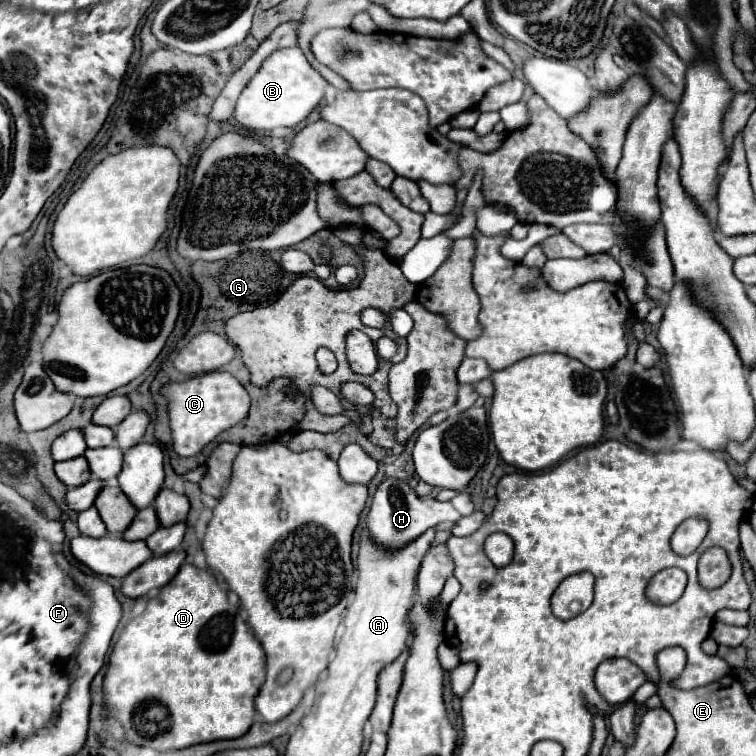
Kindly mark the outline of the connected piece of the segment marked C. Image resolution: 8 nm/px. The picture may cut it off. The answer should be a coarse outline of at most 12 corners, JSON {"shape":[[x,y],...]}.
{"shape":[[224,371],[168,383],[172,447],[196,455],[244,419],[246,389]]}

